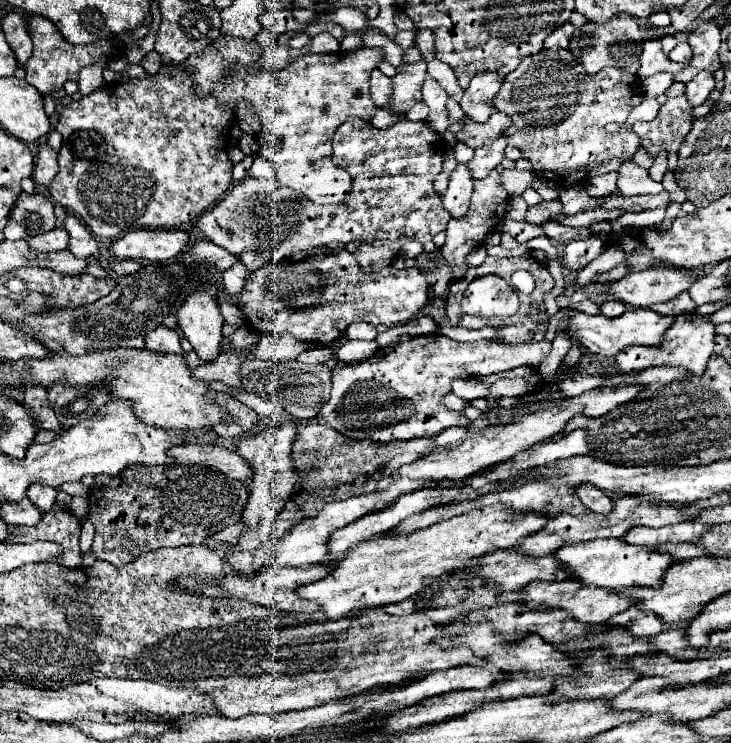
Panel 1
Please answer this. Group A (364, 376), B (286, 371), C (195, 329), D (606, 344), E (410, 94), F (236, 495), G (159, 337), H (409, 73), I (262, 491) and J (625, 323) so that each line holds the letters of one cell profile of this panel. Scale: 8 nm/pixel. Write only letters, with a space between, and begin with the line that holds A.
A
B
C
D J
E H
F
G
I

